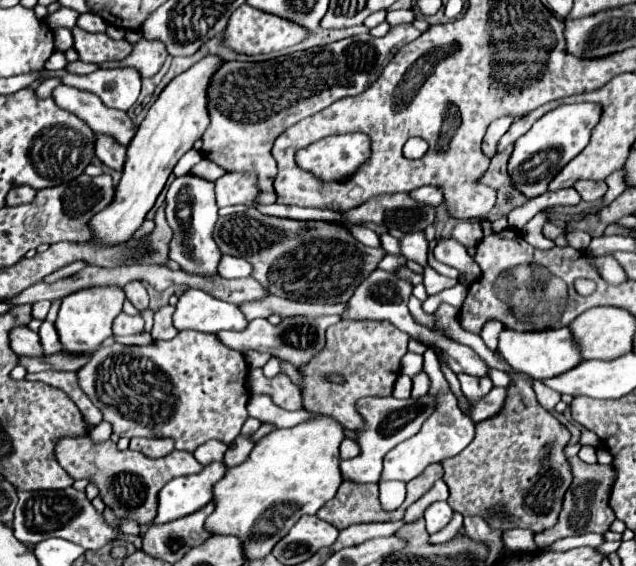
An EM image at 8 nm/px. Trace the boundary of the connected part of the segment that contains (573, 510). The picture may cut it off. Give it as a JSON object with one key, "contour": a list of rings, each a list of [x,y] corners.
{"contour":[[[579,456],[569,458],[571,468],[573,468],[573,484],[565,494],[563,510],[559,514],[559,520],[553,528],[535,534],[535,544],[539,548],[547,548],[553,542],[567,538],[567,536],[581,536],[587,532],[601,532],[605,534],[615,520],[615,512],[607,508],[609,496],[611,496],[611,486],[615,482],[615,468],[611,464],[587,464]]]}

